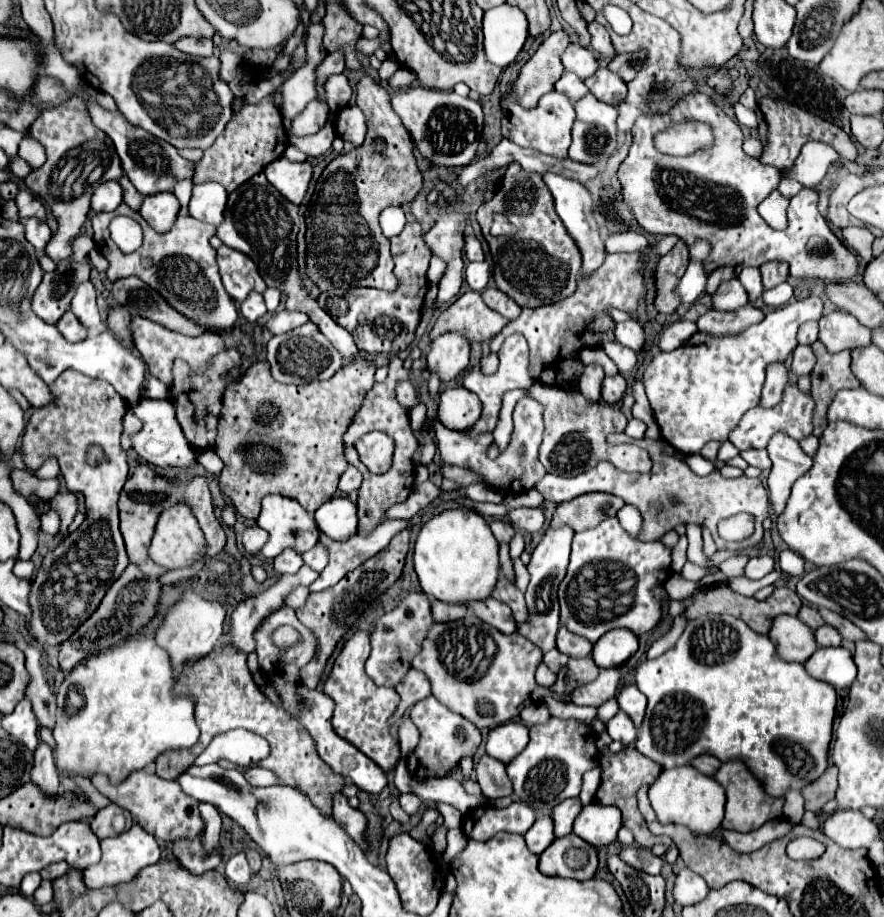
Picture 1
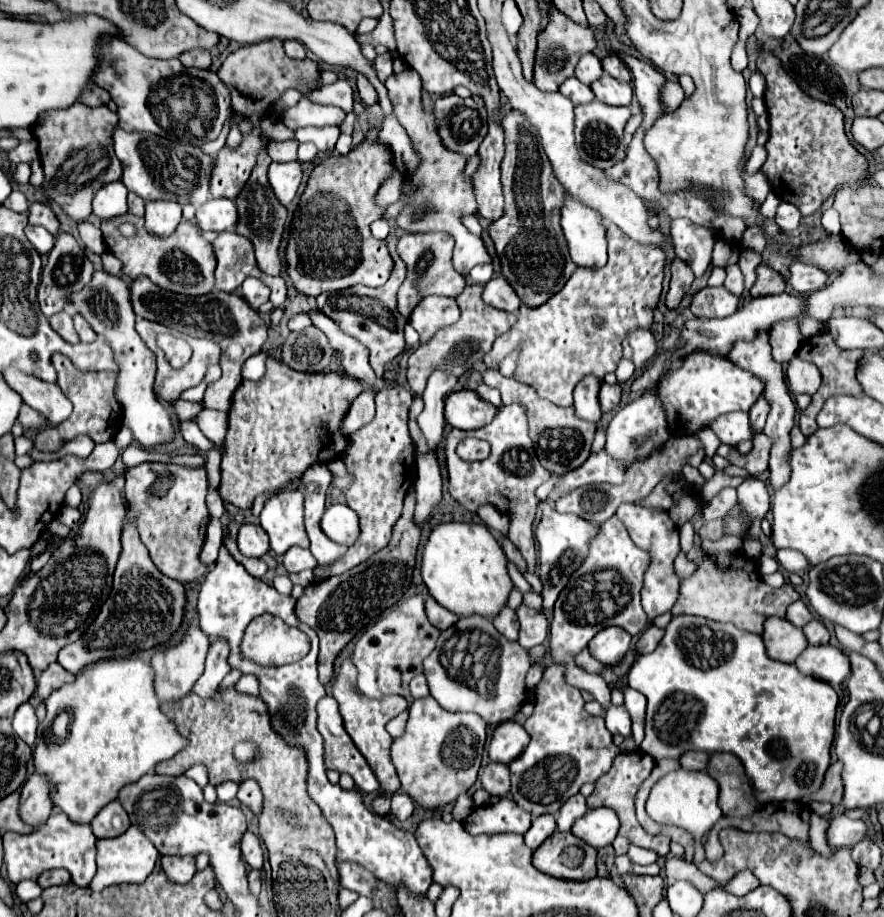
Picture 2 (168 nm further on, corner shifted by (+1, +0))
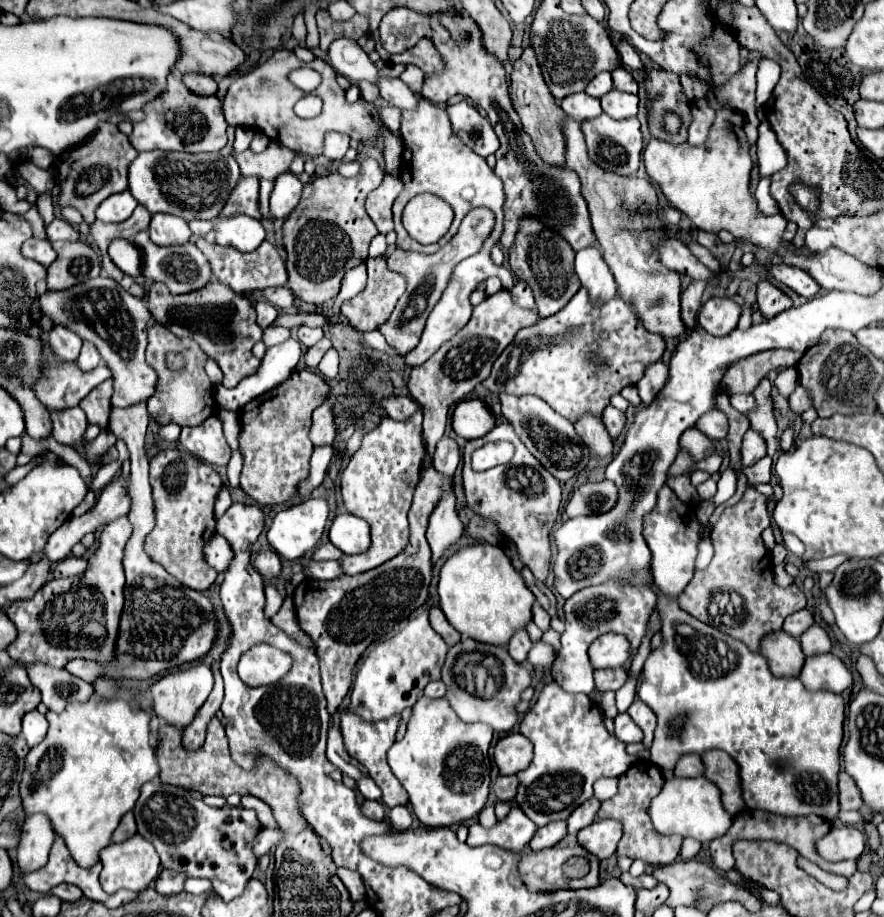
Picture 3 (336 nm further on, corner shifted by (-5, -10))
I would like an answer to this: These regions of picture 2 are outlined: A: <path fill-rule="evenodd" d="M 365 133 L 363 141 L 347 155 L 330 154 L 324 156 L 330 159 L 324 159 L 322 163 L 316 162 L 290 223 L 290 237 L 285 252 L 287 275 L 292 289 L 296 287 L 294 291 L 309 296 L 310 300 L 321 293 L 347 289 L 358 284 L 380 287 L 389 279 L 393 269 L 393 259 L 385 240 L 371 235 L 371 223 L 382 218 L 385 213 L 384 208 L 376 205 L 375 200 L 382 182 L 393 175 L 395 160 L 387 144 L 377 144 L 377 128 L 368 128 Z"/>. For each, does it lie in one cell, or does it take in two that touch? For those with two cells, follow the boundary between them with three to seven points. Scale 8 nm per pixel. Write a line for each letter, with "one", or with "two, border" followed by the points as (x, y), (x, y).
A: one

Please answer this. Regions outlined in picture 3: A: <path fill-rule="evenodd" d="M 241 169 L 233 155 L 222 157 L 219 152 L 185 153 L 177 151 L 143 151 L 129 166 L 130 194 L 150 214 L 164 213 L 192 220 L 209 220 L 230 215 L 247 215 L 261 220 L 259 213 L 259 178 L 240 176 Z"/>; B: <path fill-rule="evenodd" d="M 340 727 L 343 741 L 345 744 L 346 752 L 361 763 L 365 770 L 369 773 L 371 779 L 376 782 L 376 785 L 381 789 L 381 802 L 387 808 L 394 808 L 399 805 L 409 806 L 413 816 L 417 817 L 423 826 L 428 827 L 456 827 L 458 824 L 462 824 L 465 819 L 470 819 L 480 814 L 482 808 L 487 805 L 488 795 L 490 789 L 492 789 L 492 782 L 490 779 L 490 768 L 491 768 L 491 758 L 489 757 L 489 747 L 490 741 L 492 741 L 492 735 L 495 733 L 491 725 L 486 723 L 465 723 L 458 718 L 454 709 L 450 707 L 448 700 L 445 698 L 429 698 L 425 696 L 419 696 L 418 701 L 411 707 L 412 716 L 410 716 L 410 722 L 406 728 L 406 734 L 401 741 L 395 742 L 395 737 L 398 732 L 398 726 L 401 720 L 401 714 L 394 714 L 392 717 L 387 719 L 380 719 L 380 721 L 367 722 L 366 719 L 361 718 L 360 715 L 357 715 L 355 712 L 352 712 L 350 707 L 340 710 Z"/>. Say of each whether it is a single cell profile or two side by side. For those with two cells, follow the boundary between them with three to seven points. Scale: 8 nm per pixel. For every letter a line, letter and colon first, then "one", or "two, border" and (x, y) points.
A: two, border (241, 176), (228, 194), (226, 202), (221, 208), (221, 215)
B: two, border (395, 742), (387, 751), (386, 761), (391, 772), (407, 793), (408, 804)

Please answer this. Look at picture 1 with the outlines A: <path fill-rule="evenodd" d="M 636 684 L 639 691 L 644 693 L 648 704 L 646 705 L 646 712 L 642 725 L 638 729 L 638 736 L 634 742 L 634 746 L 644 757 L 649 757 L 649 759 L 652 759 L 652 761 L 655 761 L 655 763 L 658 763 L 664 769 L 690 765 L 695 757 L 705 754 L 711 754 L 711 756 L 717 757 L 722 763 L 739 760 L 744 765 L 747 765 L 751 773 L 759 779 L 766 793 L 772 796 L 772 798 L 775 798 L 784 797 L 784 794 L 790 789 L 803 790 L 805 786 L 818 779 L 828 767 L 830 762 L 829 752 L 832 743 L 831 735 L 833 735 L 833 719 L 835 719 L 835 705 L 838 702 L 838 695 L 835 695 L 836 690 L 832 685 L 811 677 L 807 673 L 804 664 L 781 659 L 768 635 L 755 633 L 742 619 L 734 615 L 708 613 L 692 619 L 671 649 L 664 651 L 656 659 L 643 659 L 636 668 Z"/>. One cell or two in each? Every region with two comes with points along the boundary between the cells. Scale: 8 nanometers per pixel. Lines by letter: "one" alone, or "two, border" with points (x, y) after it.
A: one

